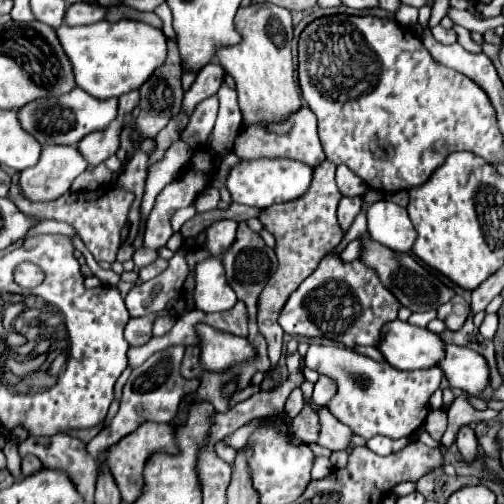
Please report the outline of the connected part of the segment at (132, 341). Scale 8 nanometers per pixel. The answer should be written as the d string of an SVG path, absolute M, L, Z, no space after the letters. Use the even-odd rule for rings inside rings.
M159 314L153 316L141 316L141 318L131 318L125 326L125 340L129 342L129 346L141 346L147 344L147 340L153 336L151 328L153 328L153 320Z

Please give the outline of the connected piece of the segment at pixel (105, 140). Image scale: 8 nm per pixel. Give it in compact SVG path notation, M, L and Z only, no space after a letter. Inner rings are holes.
M113 120L109 126L105 126L103 130L91 132L89 136L85 136L77 144L81 154L89 160L89 170L95 168L97 164L101 164L103 160L107 160L111 154L115 154L119 150L121 130L123 130L123 126L117 120Z

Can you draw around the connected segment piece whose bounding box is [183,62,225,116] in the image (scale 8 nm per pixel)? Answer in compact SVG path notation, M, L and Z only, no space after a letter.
M209 62L205 68L201 68L201 72L197 74L193 86L189 88L189 92L185 92L183 112L187 116L191 116L193 114L193 108L201 100L217 94L217 90L223 84L223 78L225 78L225 70L223 70L223 66L219 62Z

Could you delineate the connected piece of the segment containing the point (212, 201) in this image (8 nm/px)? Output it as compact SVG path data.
M209 186L201 192L201 196L197 200L197 212L213 210L213 208L217 208L217 202L219 202L219 192L213 186Z

